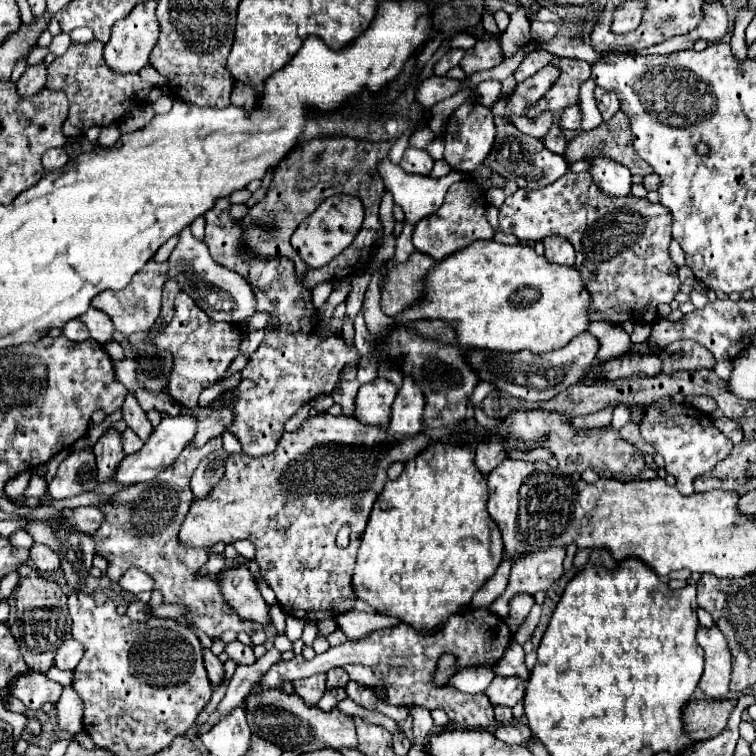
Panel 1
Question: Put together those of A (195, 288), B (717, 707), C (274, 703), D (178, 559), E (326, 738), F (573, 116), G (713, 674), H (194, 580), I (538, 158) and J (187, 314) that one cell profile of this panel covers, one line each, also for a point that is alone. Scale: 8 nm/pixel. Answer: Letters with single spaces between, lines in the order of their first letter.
A
B
C E
D H
F
G
I
J

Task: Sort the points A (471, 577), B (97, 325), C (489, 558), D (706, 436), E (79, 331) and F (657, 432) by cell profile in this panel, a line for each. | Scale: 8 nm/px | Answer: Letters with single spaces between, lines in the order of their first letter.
A C
B
D F
E

